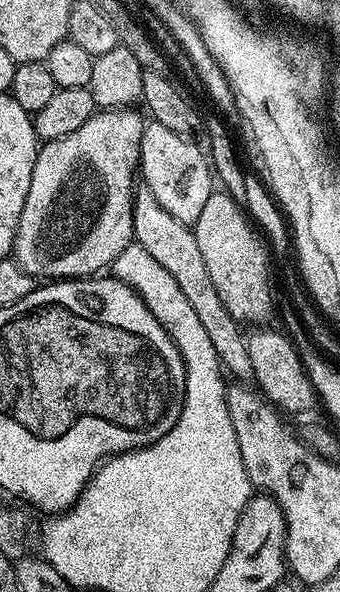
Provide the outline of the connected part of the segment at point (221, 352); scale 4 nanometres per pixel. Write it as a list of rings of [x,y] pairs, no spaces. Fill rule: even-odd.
[[[140,187],[135,193],[135,205],[133,206],[133,230],[135,231],[134,243],[145,246],[173,278],[177,278],[177,284],[185,293],[185,298],[193,305],[201,326],[209,333],[209,342],[213,342],[213,350],[217,350],[217,358],[220,365],[228,373],[235,375],[234,379],[239,382],[254,381],[252,359],[249,358],[248,337],[241,327],[240,321],[225,310],[225,302],[221,302],[221,294],[217,294],[217,286],[213,286],[213,278],[209,278],[209,270],[205,266],[205,258],[201,258],[201,249],[197,247],[197,238],[192,225],[177,222],[173,214],[169,214],[153,198],[153,194],[146,187]]]

